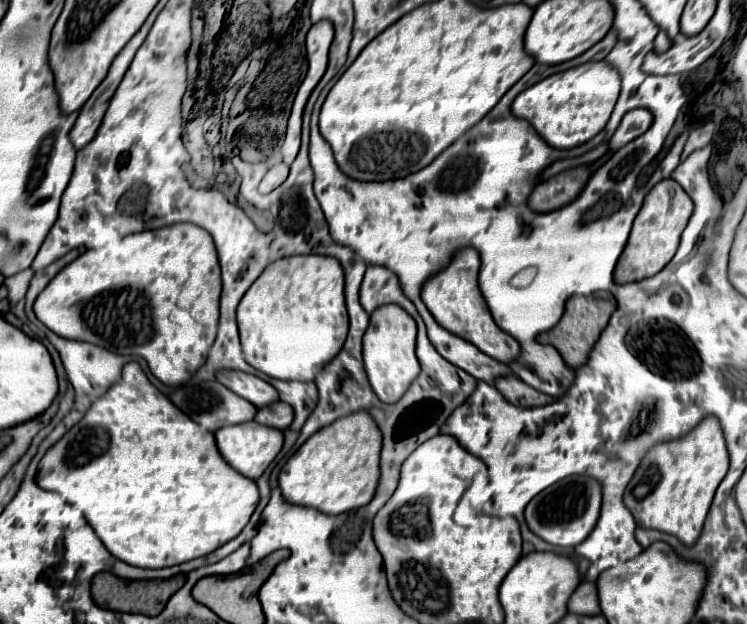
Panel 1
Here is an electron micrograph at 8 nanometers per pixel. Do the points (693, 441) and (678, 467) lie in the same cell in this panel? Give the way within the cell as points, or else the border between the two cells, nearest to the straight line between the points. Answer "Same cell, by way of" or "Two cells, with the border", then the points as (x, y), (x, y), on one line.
Same cell, by way of (691, 456)

